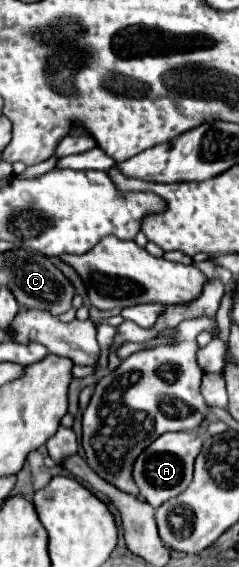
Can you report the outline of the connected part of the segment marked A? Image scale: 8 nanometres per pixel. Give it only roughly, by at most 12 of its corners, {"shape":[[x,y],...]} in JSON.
{"shape":[[169,432],[133,464],[153,508],[181,494],[201,450],[195,432]]}

